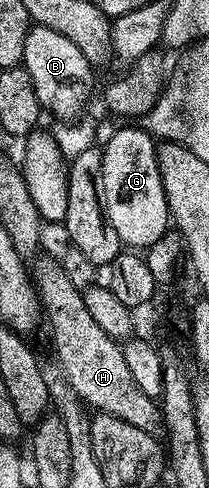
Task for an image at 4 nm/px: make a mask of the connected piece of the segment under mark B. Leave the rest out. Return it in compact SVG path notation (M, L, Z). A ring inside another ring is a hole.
M32 25L25 36L25 52L21 63L33 80L33 88L37 92L37 100L44 111L56 114L56 119L74 118L78 115L87 97L91 94L92 59L86 58L73 44L73 40L61 36L61 32L53 32L53 28Z

